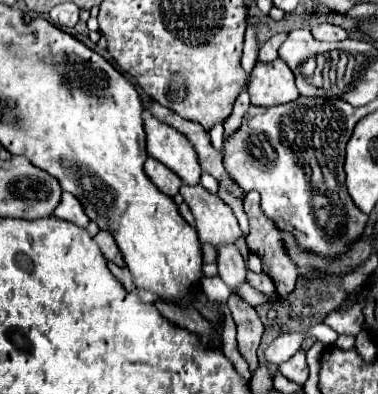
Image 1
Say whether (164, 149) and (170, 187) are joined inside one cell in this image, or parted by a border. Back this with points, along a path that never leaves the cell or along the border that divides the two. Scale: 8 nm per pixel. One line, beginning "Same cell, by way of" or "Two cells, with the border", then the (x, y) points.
Two cells, with the border (148, 157), (153, 157), (155, 160), (162, 162), (167, 168), (178, 174), (184, 183)

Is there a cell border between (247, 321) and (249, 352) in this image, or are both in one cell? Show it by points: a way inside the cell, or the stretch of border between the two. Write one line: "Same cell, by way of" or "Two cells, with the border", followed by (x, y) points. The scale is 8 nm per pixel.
Same cell, by way of (247, 337)

